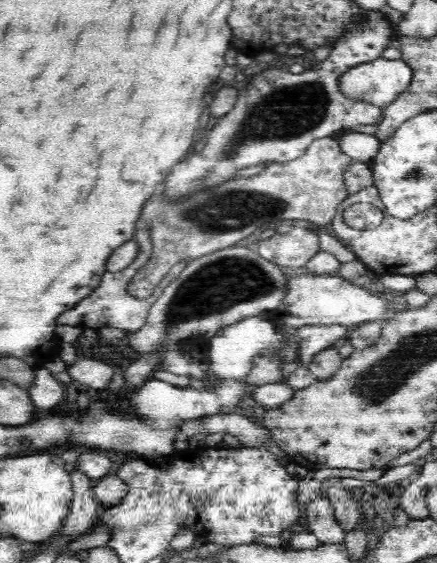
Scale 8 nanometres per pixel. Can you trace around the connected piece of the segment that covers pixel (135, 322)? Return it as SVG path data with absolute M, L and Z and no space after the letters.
M144 228L134 232L133 239L138 242L138 255L134 257L134 261L132 261L128 267L122 268L122 271L107 271L104 273L100 285L96 287L90 295L86 295L80 303L76 303L74 309L70 309L70 311L66 311L64 315L60 315L60 321L57 321L58 325L72 325L73 327L80 327L83 331L88 329L99 331L104 327L112 327L123 330L126 333L135 333L144 327L147 323L152 304L160 297L160 295L162 295L163 289L168 287L177 279L180 273L184 271L184 268L188 265L188 261L178 262L175 266L172 266L168 275L163 277L163 280L156 286L156 289L152 292L150 297L138 299L131 296L126 291L126 287L128 287L128 283L131 283L132 278L136 275L136 271L148 263L148 259L150 259L152 253L150 228Z

